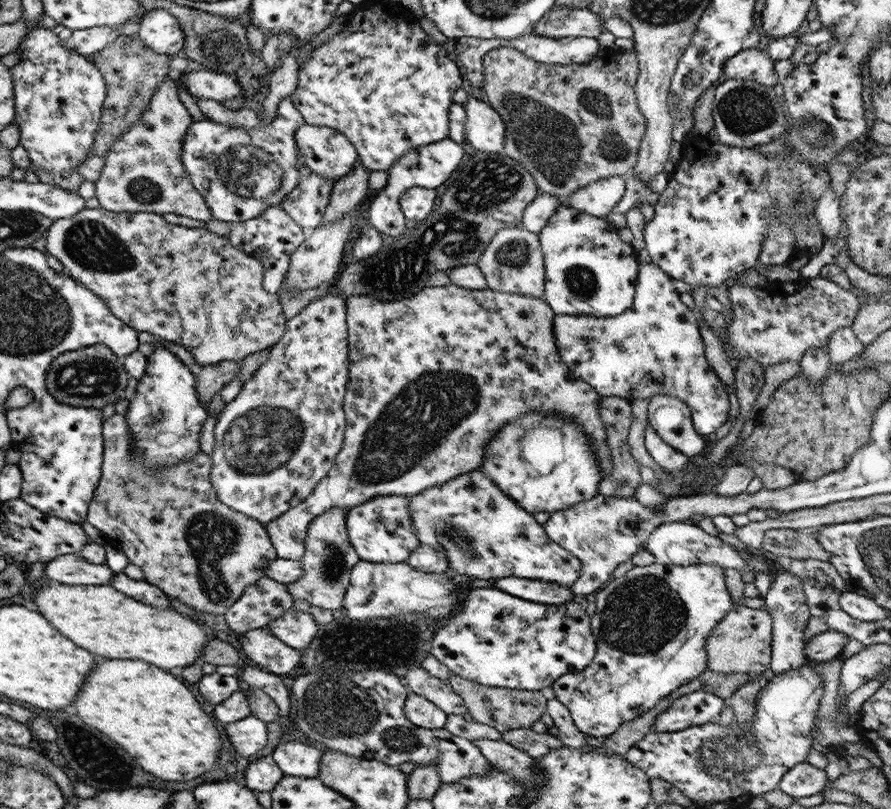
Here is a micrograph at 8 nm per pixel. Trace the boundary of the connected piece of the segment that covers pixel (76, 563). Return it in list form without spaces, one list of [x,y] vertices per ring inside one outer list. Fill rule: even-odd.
[[[78,553],[56,556],[44,565],[43,575],[51,583],[104,586],[114,574],[104,564],[89,564]]]

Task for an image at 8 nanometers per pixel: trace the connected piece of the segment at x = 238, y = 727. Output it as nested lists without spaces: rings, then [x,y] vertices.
[[[250,715],[225,725],[223,732],[239,756],[251,756],[267,742],[266,724]]]

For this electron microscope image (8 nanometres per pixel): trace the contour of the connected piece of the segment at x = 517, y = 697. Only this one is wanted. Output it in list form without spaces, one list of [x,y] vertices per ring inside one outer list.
[[[451,674],[447,685],[450,689],[461,697],[466,706],[466,712],[471,715],[473,722],[485,724],[495,732],[505,732],[515,729],[530,729],[540,716],[546,712],[546,699],[539,691],[522,691],[517,689],[487,687],[476,682],[465,680],[460,676]]]

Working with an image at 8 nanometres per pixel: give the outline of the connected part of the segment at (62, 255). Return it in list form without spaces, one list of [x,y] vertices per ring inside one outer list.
[[[101,207],[94,209],[85,208],[76,215],[67,218],[52,219],[51,228],[47,228],[45,236],[45,251],[47,254],[59,260],[65,274],[75,282],[83,285],[87,290],[95,293],[109,309],[115,318],[129,326],[136,332],[149,332],[156,339],[172,342],[183,346],[196,361],[197,367],[212,365],[219,361],[243,360],[244,356],[252,352],[273,346],[283,334],[286,318],[284,317],[278,297],[270,292],[265,292],[262,285],[263,265],[258,261],[257,256],[231,246],[225,236],[212,234],[205,227],[189,228],[166,222],[161,215],[146,212],[109,212]]]

